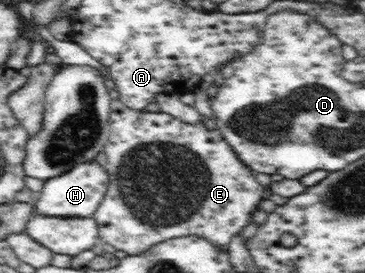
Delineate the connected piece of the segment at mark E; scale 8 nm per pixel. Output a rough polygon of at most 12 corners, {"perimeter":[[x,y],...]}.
{"perimeter":[[111,99],[92,214],[127,254],[219,248],[263,198],[219,132]]}

